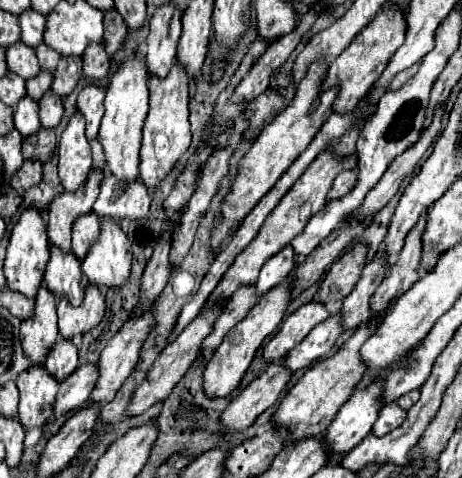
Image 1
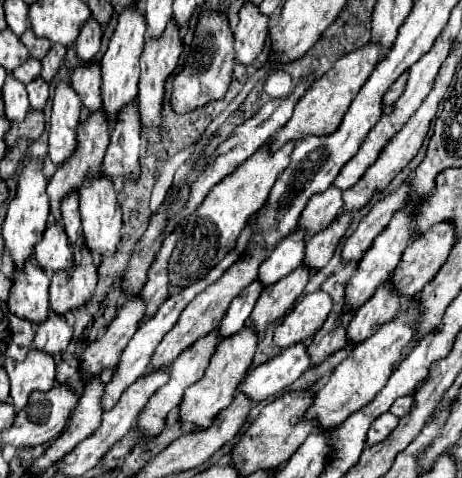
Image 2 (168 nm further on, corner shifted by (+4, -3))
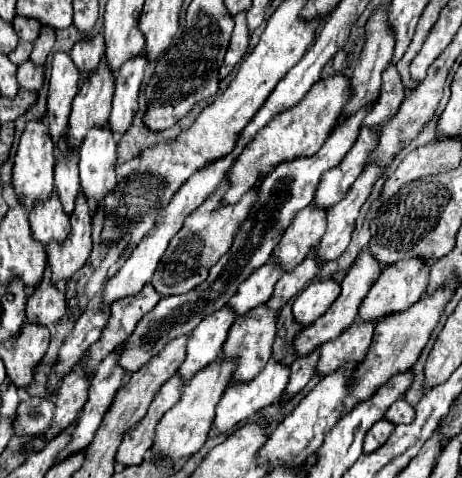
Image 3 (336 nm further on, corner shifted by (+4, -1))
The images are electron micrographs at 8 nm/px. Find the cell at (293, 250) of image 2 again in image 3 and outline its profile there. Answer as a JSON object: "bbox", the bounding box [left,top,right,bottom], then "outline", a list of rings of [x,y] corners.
{"bbox":[229,261,285,315],"outline":[[[267,261],[265,265],[261,265],[261,269],[257,269],[257,273],[253,273],[253,277],[249,277],[249,281],[243,281],[239,285],[237,293],[229,299],[229,305],[235,309],[237,315],[243,315],[269,301],[269,297],[273,295],[273,287],[283,273],[285,271],[275,265],[275,261]]]}

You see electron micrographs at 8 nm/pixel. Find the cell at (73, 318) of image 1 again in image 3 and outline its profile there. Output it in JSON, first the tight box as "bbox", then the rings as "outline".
{"bbox":[47,195,93,283],"outline":[[[79,195],[75,211],[71,215],[71,233],[63,243],[51,243],[47,249],[51,265],[51,281],[67,283],[89,259],[93,249],[91,243],[91,217],[89,205],[83,195]]]}

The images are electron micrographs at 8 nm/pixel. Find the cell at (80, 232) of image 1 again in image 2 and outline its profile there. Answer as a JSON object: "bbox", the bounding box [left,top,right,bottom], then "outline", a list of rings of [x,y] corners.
{"bbox":[61,191,81,245],"outline":[[[71,191],[63,201],[61,201],[61,223],[65,225],[69,243],[75,245],[81,237],[81,215],[79,215],[79,195]]]}

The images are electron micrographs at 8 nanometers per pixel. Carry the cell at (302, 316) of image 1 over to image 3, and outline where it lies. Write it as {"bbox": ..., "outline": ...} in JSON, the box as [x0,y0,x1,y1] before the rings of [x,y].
{"bbox":[293,279,339,327],"outline":[[[333,279],[313,281],[309,283],[293,303],[293,317],[299,325],[309,327],[309,323],[317,321],[337,299],[339,285]]]}

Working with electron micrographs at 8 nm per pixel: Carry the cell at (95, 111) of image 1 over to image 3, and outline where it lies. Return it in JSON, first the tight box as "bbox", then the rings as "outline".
{"bbox":[71,37,105,75],"outline":[[[91,37],[91,39],[83,39],[79,41],[73,51],[71,51],[71,61],[75,63],[75,67],[79,69],[79,73],[89,75],[93,73],[93,69],[97,69],[97,65],[101,63],[105,53],[105,43],[103,37]]]}

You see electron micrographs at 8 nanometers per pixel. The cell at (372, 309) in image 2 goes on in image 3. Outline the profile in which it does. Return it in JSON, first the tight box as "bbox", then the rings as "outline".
{"bbox":[317,321,375,375],"outline":[[[357,321],[349,329],[345,329],[337,339],[321,345],[321,359],[317,363],[317,371],[321,375],[327,375],[339,369],[343,361],[363,361],[373,339],[373,329],[375,321]]]}

